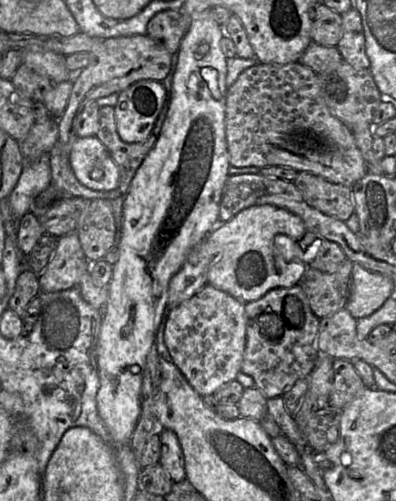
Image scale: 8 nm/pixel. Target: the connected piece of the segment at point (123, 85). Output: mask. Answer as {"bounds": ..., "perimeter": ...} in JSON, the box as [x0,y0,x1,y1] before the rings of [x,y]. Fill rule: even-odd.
{"bounds":[58,35,172,158],"perimeter":[[[144,35],[112,37],[97,41],[90,53],[93,62],[74,74],[74,83],[67,106],[58,119],[58,144],[68,158],[69,150],[76,136],[76,120],[83,108],[91,101],[120,93],[140,80],[162,82],[170,71],[172,54],[159,41]]]}

